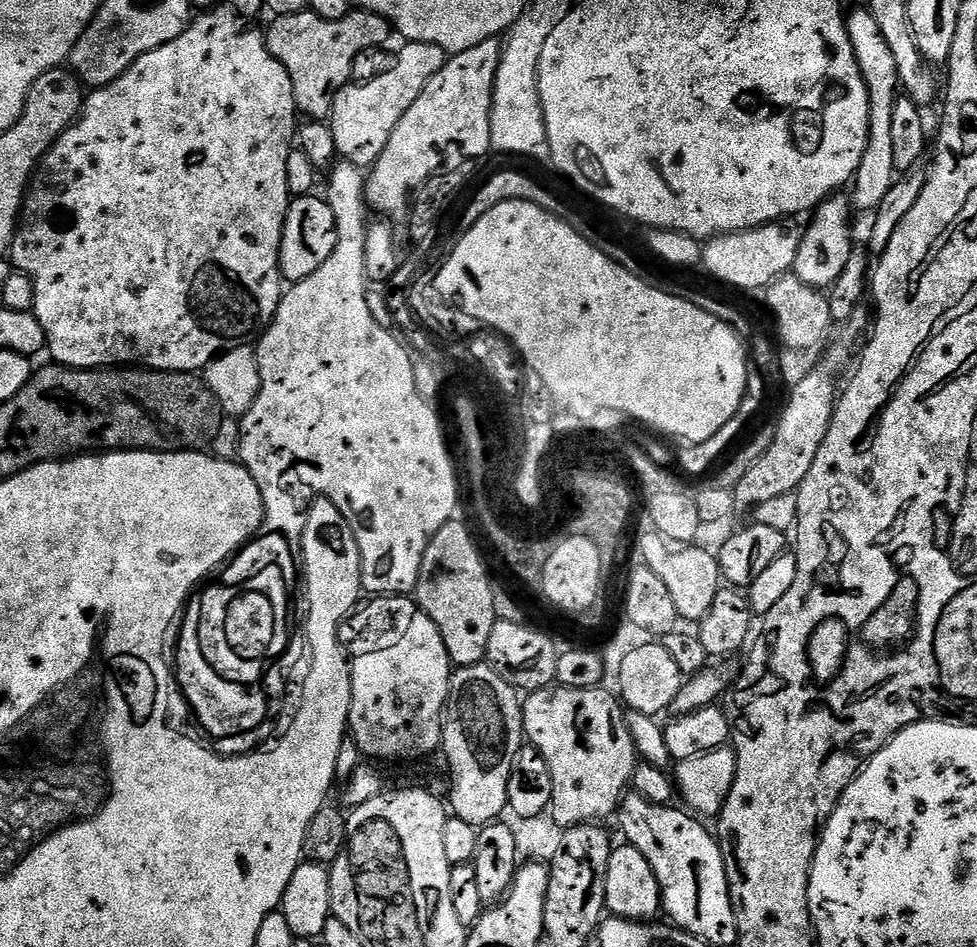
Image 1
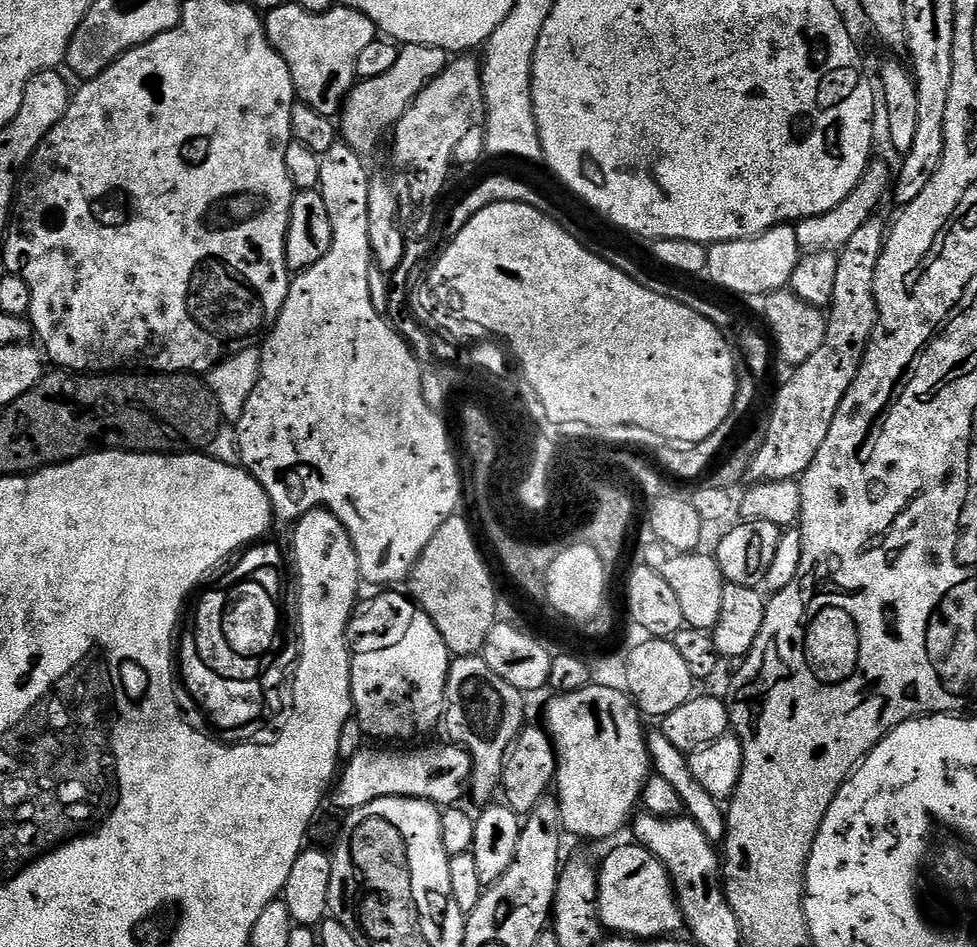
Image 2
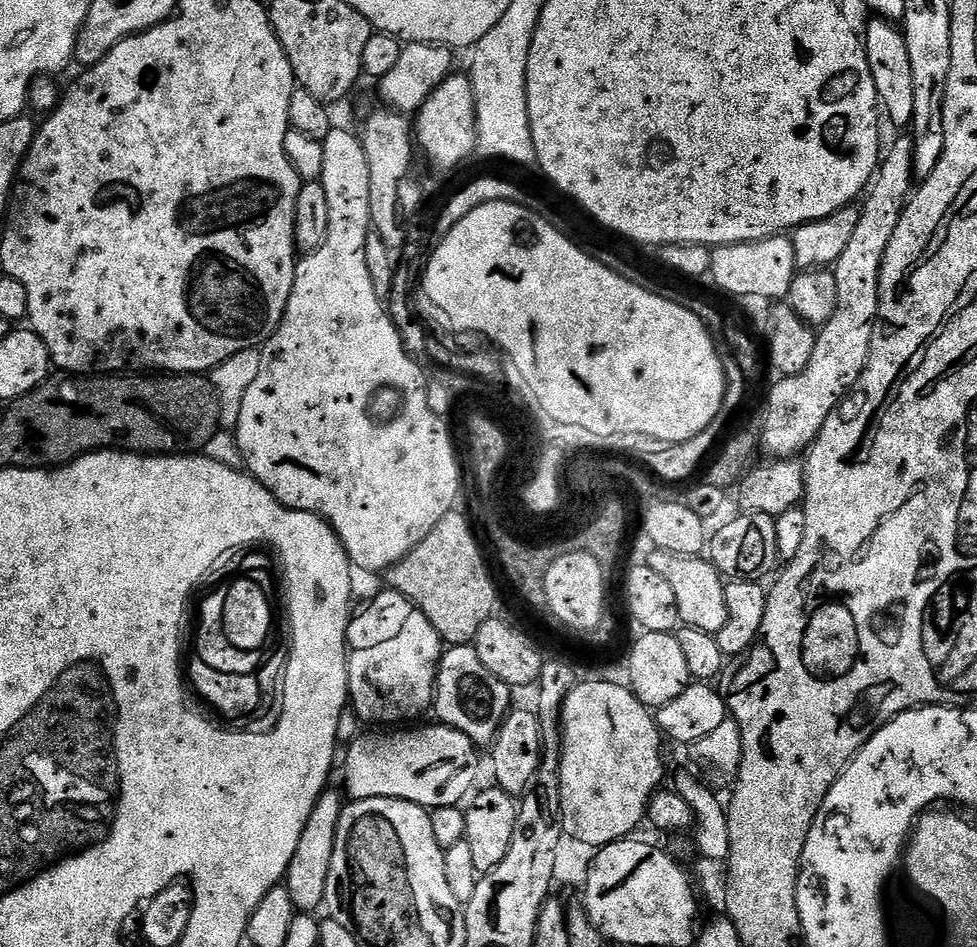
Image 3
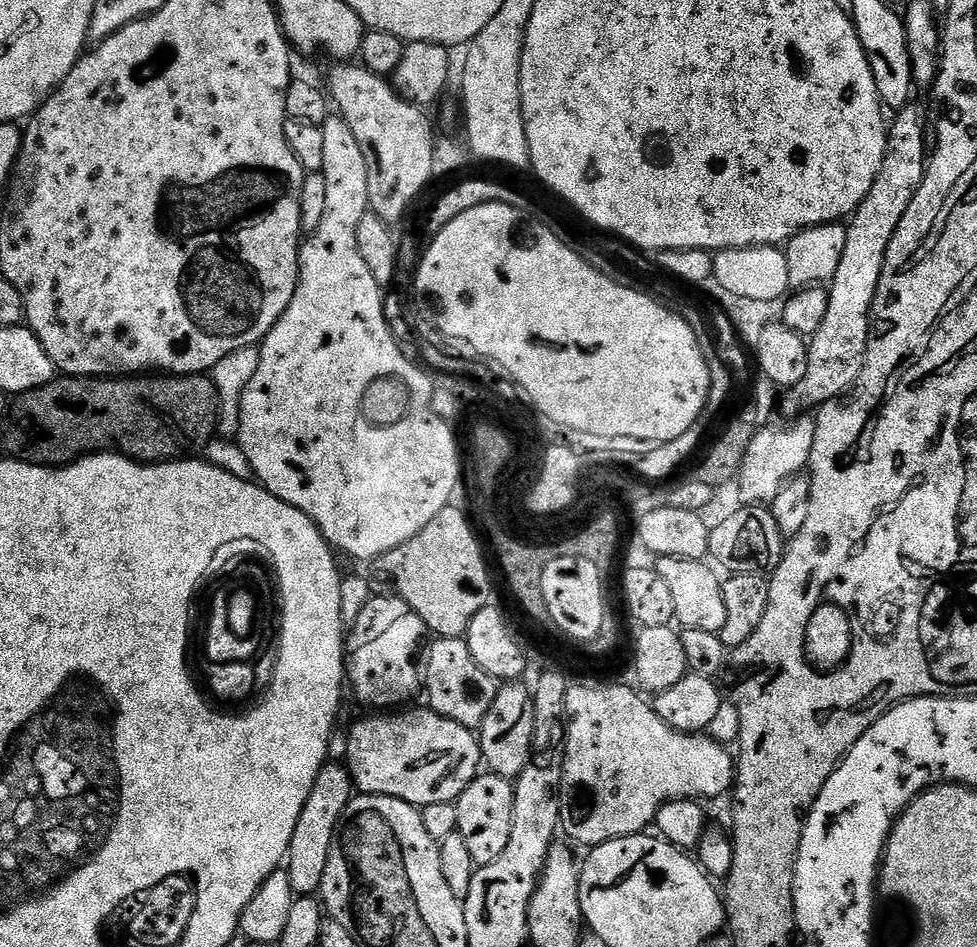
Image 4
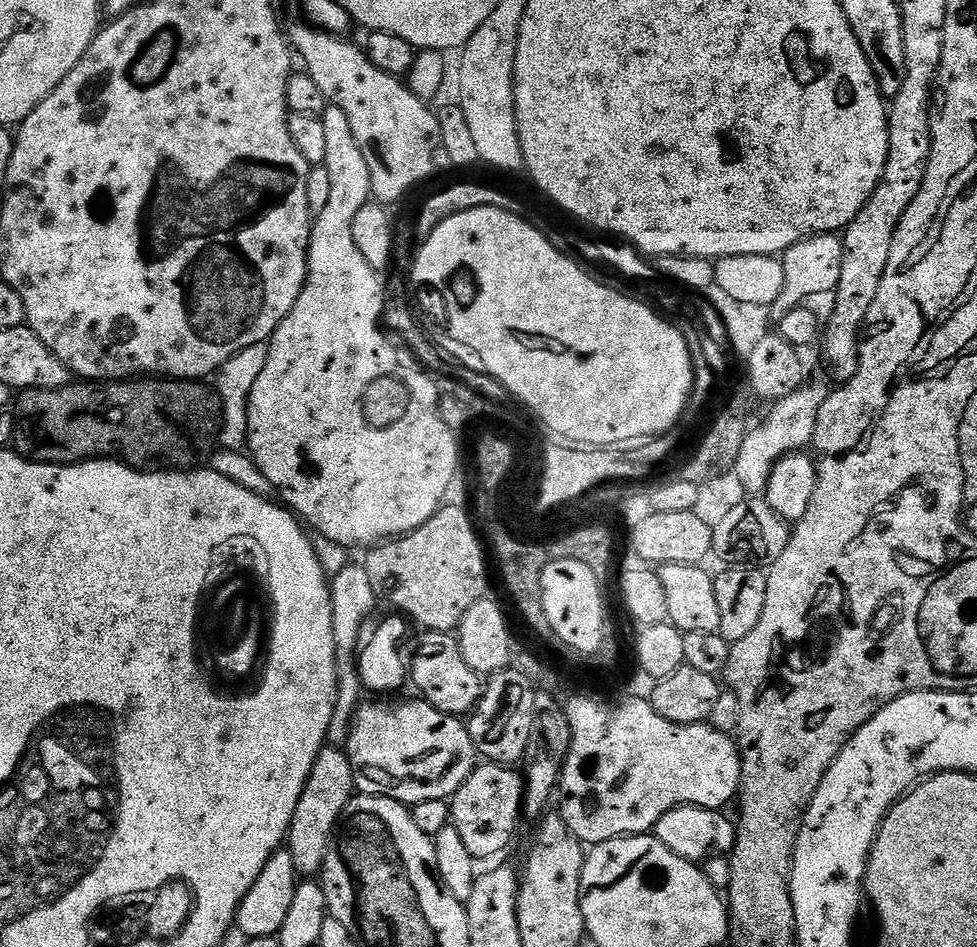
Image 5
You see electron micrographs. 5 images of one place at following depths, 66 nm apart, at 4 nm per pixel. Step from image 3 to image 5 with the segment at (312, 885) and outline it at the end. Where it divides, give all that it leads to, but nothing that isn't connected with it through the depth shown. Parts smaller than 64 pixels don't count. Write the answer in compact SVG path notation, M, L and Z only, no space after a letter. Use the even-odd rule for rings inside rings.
M324 747L314 762L314 770L310 770L310 778L302 790L298 810L294 810L292 825L288 828L286 852L301 877L315 877L312 875L315 872L317 875L323 869L328 846L340 823L340 815L355 792L354 770L350 766L347 751L344 748Z

